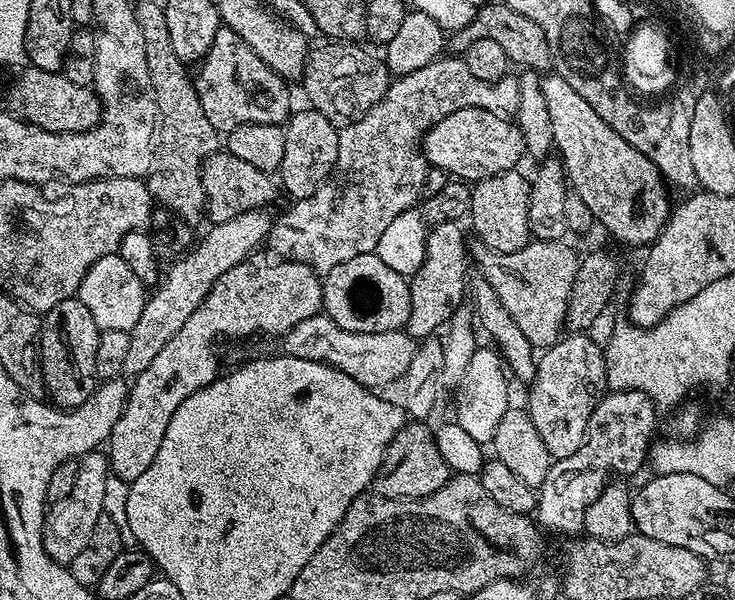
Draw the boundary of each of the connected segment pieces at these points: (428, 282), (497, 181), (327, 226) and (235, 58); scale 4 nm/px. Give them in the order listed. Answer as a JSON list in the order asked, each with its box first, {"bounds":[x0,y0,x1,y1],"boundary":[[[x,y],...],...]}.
[{"bounds":[406,222,470,338],"boundary":[[[457,222],[431,225],[422,266],[410,277],[410,318],[406,331],[413,338],[431,337],[439,333],[454,312],[465,303],[466,281],[470,276],[470,248],[466,240],[464,244],[464,232],[460,227]]]},{"bounds":[470,170,530,252],"boundary":[[[520,170],[497,172],[494,176],[485,176],[475,181],[472,188],[472,211],[470,221],[475,235],[499,252],[513,252],[524,248],[530,242],[530,190],[529,177]]]},{"bounds":[266,56,520,274],"boundary":[[[442,56],[421,70],[393,79],[389,90],[372,108],[339,131],[338,156],[329,178],[312,197],[295,201],[289,212],[272,220],[266,244],[272,247],[269,249],[275,255],[308,264],[323,274],[342,262],[350,262],[350,258],[358,258],[358,254],[375,252],[386,226],[406,209],[417,207],[424,195],[423,183],[430,165],[423,154],[422,145],[429,129],[455,110],[463,108],[489,108],[491,112],[501,114],[516,112],[520,81],[515,75],[509,74],[497,84],[487,84],[471,73],[463,57],[449,57]]]},{"bounds":[194,26,294,134],"boundary":[[[222,26],[218,30],[218,34],[214,34],[214,42],[196,70],[194,83],[198,98],[202,102],[202,110],[206,114],[206,118],[210,118],[210,126],[214,126],[216,131],[221,134],[227,134],[230,130],[243,124],[283,125],[293,111],[294,105],[292,105],[291,98],[288,97],[289,81],[283,80],[254,50],[250,50],[250,46],[246,46],[246,42],[242,42],[242,38],[238,38],[238,34],[234,34],[234,30]]]}]

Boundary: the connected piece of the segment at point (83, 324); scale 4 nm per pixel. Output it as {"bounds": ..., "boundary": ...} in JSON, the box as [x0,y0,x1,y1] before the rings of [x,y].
{"bounds":[40,298,101,410],"boundary":[[[79,298],[58,302],[58,306],[43,313],[40,321],[40,369],[44,375],[44,391],[49,397],[52,395],[51,403],[55,407],[79,410],[91,401],[98,387],[94,354],[98,351],[101,331]]]}

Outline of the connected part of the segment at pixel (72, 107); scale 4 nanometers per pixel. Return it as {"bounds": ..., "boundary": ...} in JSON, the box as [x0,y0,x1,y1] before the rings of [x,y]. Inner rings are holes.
{"bounds":[7,67,100,132],"boundary":[[[25,67],[25,72],[8,88],[7,111],[47,132],[88,132],[100,122],[100,97],[89,86],[70,82],[63,71],[51,72]]]}

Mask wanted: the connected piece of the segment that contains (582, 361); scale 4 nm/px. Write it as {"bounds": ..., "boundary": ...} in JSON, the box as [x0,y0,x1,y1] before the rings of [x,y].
{"bounds":[526,334,608,460],"boundary":[[[568,334],[551,348],[539,353],[536,377],[530,382],[526,411],[538,426],[553,460],[570,458],[582,446],[590,422],[590,414],[606,394],[608,362],[606,352],[588,334]]]}

